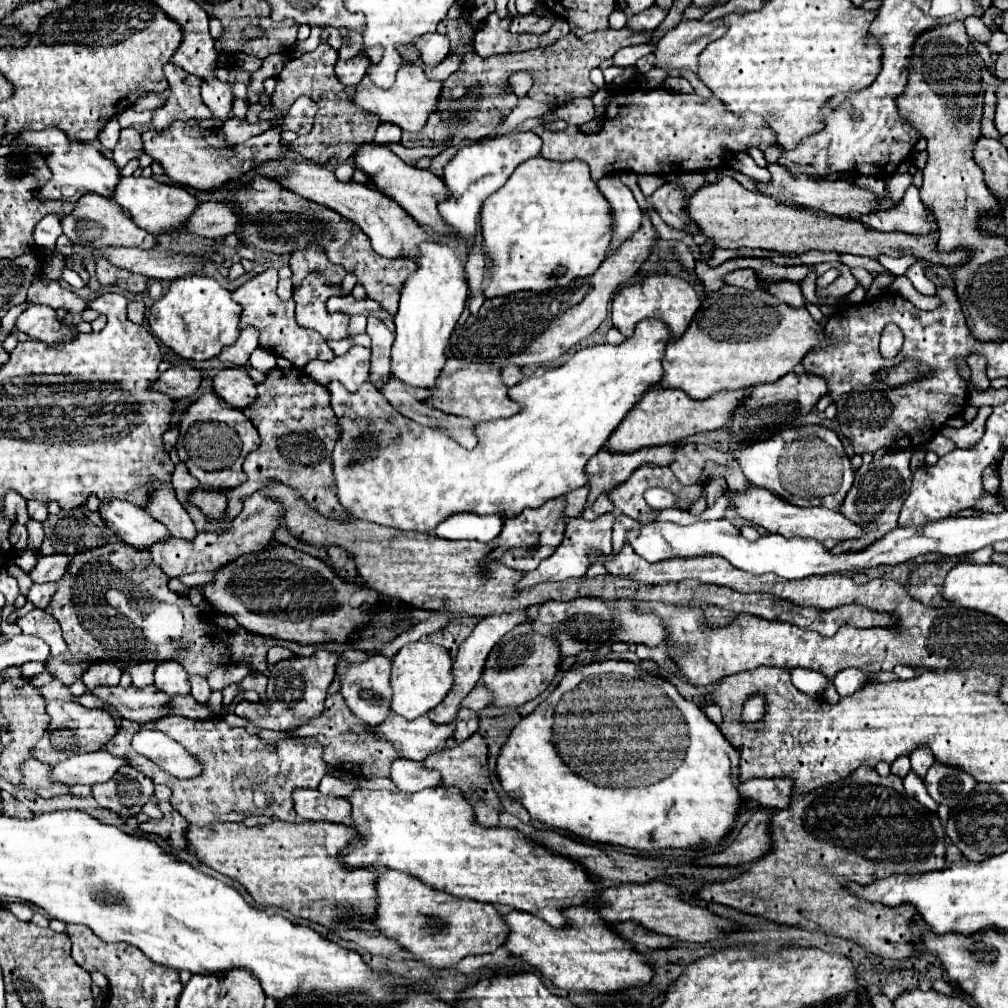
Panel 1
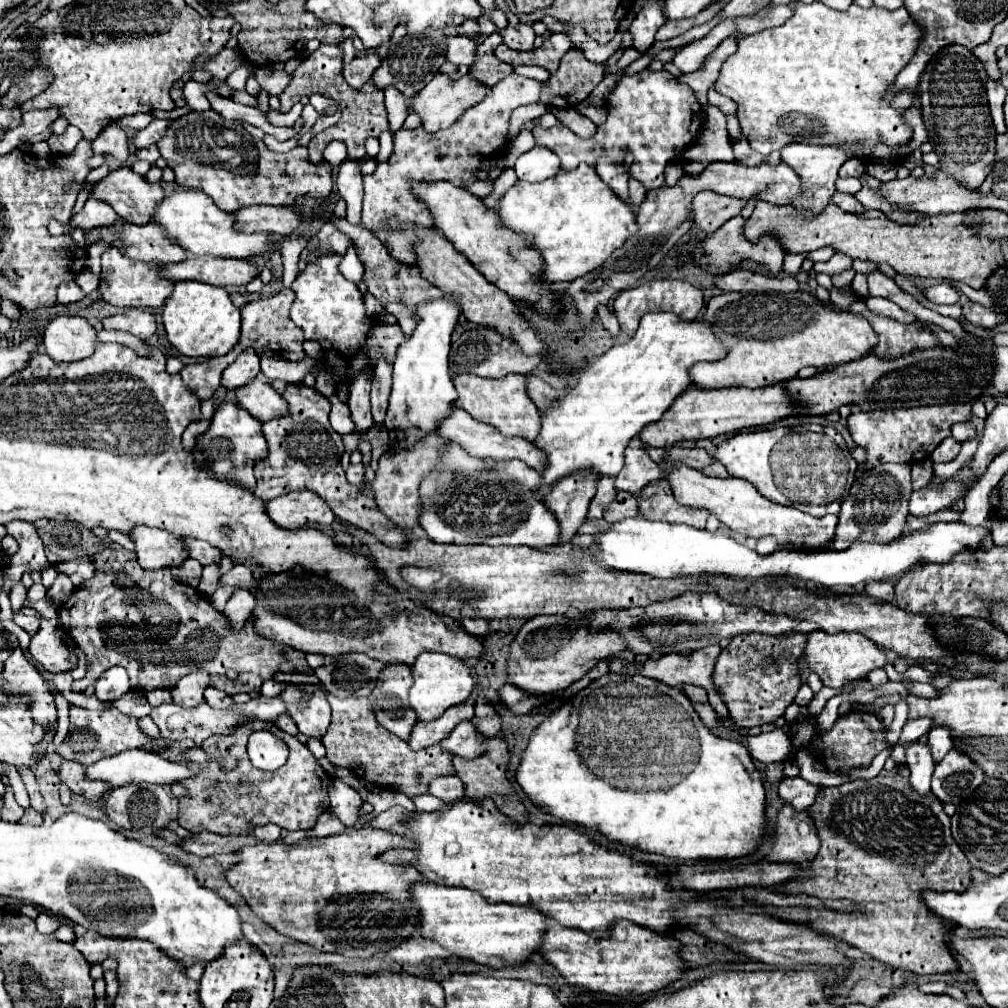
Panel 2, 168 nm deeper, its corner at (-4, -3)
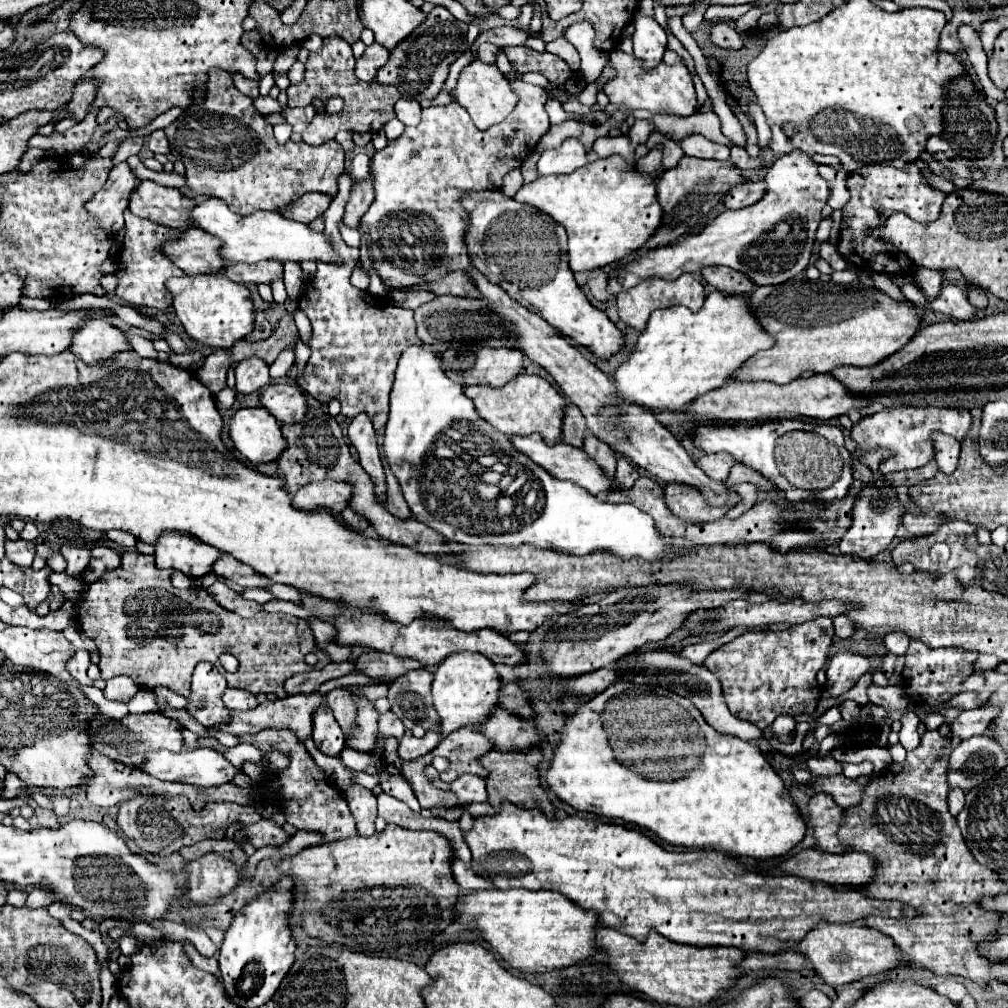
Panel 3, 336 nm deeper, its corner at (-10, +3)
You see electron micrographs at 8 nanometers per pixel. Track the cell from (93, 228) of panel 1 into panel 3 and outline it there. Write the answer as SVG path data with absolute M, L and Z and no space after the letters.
M191 227L185 233L179 233L175 241L167 241L163 253L187 275L205 275L221 273L227 267L225 259L217 255L219 249L219 239L213 239L213 235L201 231L199 227Z

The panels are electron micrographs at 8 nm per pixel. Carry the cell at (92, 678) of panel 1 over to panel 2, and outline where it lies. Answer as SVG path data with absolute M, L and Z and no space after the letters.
M111 667L103 673L103 677L99 677L99 681L95 681L95 697L101 701L113 701L123 697L129 691L129 677L127 671L123 667Z

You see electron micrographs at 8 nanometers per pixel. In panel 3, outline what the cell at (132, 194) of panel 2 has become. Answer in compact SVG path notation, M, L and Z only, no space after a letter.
M141 181L129 201L129 209L133 215L147 217L175 231L193 225L189 223L189 207L195 205L195 199L181 195L179 189L163 187L153 181Z

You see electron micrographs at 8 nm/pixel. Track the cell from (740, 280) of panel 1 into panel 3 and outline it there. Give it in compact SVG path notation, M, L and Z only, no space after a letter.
M765 181L757 183L743 183L741 187L735 187L733 193L727 195L725 207L727 209L743 209L753 203L757 203L765 195Z

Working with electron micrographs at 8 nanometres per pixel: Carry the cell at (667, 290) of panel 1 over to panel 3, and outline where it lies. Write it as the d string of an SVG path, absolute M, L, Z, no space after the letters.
M685 273L685 275L681 275L681 277L673 279L673 281L653 277L651 281L641 281L637 287L619 293L617 295L617 313L619 313L623 323L627 323L629 327L633 327L637 331L643 331L647 321L649 321L649 315L653 311L673 307L673 305L685 305L691 311L699 311L703 301L705 301L705 289L703 289L701 281L697 281L693 277L693 273Z

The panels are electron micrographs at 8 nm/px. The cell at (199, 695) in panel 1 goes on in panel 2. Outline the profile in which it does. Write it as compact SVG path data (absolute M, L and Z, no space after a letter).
M207 687L205 689L205 701L211 705L211 707L215 707L215 709L227 709L233 701L231 701L231 697L225 693L225 691L219 691L219 689L215 689L215 687Z

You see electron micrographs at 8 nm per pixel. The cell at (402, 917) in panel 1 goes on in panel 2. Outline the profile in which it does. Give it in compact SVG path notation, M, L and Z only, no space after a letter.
M419 881L419 883L411 885L409 897L419 907L417 931L421 933L421 937L433 939L451 955L457 955L461 959L469 959L475 963L483 963L489 967L497 967L497 969L505 967L505 965L515 965L515 963L527 961L527 957L539 949L541 935L547 929L543 915L539 911L529 909L529 907L509 905L509 903L489 903L479 893L463 889L463 887L443 887L443 885Z

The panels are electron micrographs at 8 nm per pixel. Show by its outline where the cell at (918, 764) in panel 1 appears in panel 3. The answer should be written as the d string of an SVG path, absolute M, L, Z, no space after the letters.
M977 707L971 711L963 711L949 727L951 733L959 735L961 739L969 739L973 735L985 733L985 729L995 717L997 717L997 707Z

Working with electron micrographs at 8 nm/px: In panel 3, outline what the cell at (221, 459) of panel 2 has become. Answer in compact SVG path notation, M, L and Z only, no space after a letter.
M263 407L239 409L231 419L231 439L251 463L277 461L285 449L281 423Z

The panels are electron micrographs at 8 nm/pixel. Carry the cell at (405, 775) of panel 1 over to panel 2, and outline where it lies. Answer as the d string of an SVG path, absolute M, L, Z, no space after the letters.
M447 775L447 777L435 777L427 785L429 793L433 797L439 797L445 803L455 803L463 799L463 781L457 775Z

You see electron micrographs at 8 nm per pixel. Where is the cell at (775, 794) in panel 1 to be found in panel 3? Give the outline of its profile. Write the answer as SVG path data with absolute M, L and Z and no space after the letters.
M831 775L831 777L819 777L813 783L813 789L829 793L845 809L845 807L855 807L857 803L861 803L863 785L851 781L843 775Z

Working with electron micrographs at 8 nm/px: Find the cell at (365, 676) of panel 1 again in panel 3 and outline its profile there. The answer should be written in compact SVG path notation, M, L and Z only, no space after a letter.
M419 669L397 677L395 683L389 685L387 699L391 703L391 711L407 729L413 729L415 725L421 725L425 731L439 729L441 719L433 707L431 683L433 673Z

